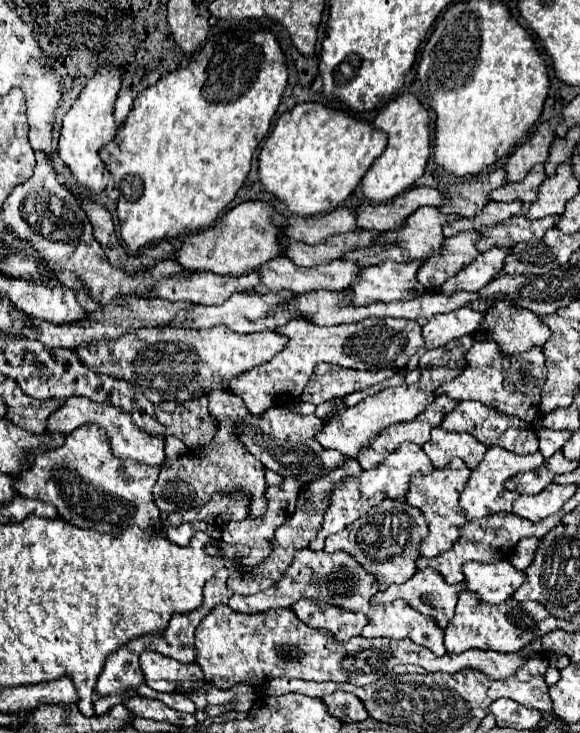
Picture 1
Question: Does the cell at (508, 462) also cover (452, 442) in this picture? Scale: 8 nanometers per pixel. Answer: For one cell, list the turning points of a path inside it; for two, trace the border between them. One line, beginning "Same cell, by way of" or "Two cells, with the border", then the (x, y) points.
Two cells, with the border (472, 471), (476, 467), (478, 467), (480, 461), (484, 459), (484, 455), (486, 454), (488, 448)

